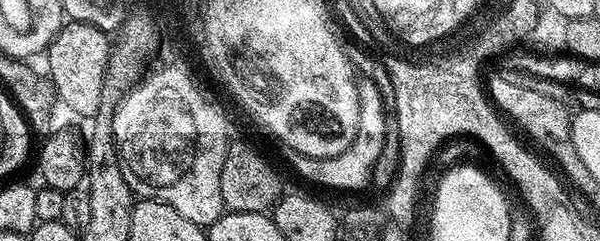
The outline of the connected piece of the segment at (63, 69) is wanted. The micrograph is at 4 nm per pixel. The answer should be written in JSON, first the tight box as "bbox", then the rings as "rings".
{"bbox":[47,24,110,120],"rings":[[[76,24],[62,25],[47,51],[47,59],[49,58],[47,77],[53,82],[54,92],[61,106],[65,105],[71,113],[78,114],[86,120],[97,117],[103,100],[105,73],[109,70],[110,53],[110,39],[100,30]]]}

